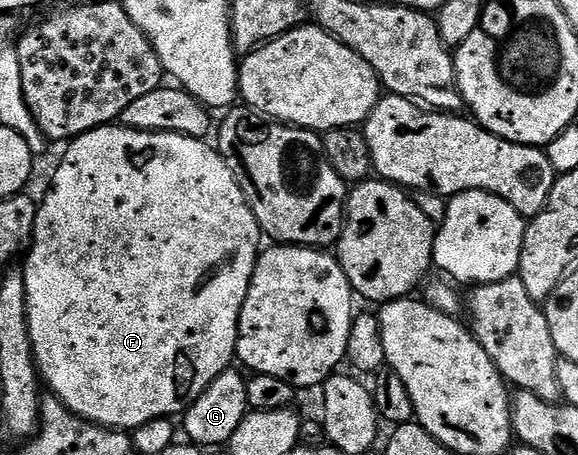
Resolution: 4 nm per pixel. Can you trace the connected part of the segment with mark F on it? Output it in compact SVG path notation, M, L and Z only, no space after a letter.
M109 124L109 125L106 125L106 126L100 126L100 127L99 127L99 128L97 128L97 129L96 129L96 130L91 130L91 131L90 131L90 132L86 132L86 133L85 133L85 134L80 134L80 135L78 135L78 137L76 137L76 138L73 138L73 139L71 139L71 141L69 141L69 142L68 142L68 143L67 143L67 146L66 146L66 149L68 149L68 151L66 151L66 152L65 152L65 154L64 154L64 159L62 159L62 160L61 160L61 162L60 162L60 167L58 167L58 168L57 168L57 170L56 170L56 175L54 175L54 176L53 176L53 178L52 178L52 191L50 191L50 192L49 192L49 194L48 194L48 195L46 195L46 196L45 196L45 198L44 198L44 199L42 199L42 200L41 200L41 199L39 199L39 202L38 202L38 209L37 209L37 212L36 212L36 223L35 223L35 224L34 224L34 228L33 228L33 229L32 229L32 237L31 237L31 239L30 239L30 245L29 245L29 246L28 246L28 247L27 247L27 250L26 250L26 255L27 255L27 254L28 254L28 259L26 259L26 260L24 260L24 259L23 259L23 262L22 262L22 265L23 265L23 267L24 267L24 279L25 279L25 280L26 280L26 304L27 304L27 305L28 305L28 331L29 331L29 332L30 332L30 340L31 340L31 341L32 341L32 355L34 355L34 356L35 356L35 357L36 357L36 368L37 368L37 371L38 371L38 373L39 373L39 375L40 375L40 377L41 377L41 379L42 379L42 382L43 382L43 385L44 385L44 386L45 386L45 387L47 387L47 389L48 389L48 386L49 386L49 388L50 388L50 389L52 389L52 390L49 390L49 391L51 391L51 393L52 393L52 394L53 394L53 395L55 395L55 397L57 397L57 398L59 398L59 399L60 399L60 402L61 402L61 403L62 403L62 404L66 404L66 408L67 408L67 409L68 409L68 410L69 410L69 411L70 411L70 412L74 412L74 413L75 413L75 414L77 414L77 415L78 415L78 417L79 417L79 418L85 418L85 420L87 420L87 422L96 422L96 423L97 423L97 424L99 424L99 426L110 426L110 427L112 427L112 429L114 429L114 430L123 430L123 431L125 431L125 432L131 432L131 431L133 431L133 430L136 430L136 429L138 429L138 427L139 427L139 426L140 426L140 425L144 425L144 424L146 424L146 422L147 422L147 421L152 421L152 420L154 420L154 419L155 419L155 418L169 418L169 419L171 419L171 418L172 418L172 417L173 417L173 416L175 416L175 415L174 415L174 414L176 414L176 416L180 416L180 415L183 415L183 413L184 413L184 411L185 411L185 410L187 410L187 408L188 408L188 406L189 406L189 405L190 405L190 403L191 403L191 402L193 402L193 401L194 401L194 400L198 400L198 396L202 396L202 392L203 392L203 391L204 391L204 389L205 389L205 388L207 388L207 386L209 386L209 385L210 385L210 383L212 383L212 381L214 381L214 380L215 380L215 379L216 379L216 377L217 377L217 376L218 376L218 375L219 375L219 374L220 374L220 373L222 373L222 371L223 371L223 370L227 370L227 369L229 369L229 367L231 367L231 366L232 366L232 365L233 365L233 362L234 362L234 359L235 359L235 358L236 358L236 341L237 341L237 340L238 340L238 324L239 324L239 323L240 323L240 313L241 313L241 312L242 312L242 308L243 308L243 307L244 307L244 301L245 301L245 300L246 300L246 296L247 296L247 295L248 295L248 289L249 289L249 288L250 288L250 284L251 284L251 283L252 283L252 277L253 277L253 276L254 276L254 268L255 268L255 267L256 267L256 259L257 259L257 257L258 257L258 255L259 255L259 254L260 254L260 253L261 253L261 250L262 250L262 245L261 245L261 246L260 246L260 238L261 238L261 239L262 239L262 231L261 231L261 229L260 229L260 225L259 225L259 224L258 224L258 220L257 220L257 219L256 219L256 217L255 217L255 216L254 216L254 212L253 212L253 211L252 211L252 209L250 209L250 208L249 208L249 207L248 207L248 201L247 201L247 200L246 200L246 196L245 196L245 195L244 195L244 193L243 193L243 192L242 192L242 188L241 188L241 187L240 187L240 185L239 185L239 184L238 184L238 180L234 180L234 172L230 172L230 168L229 168L229 167L228 167L228 166L227 166L227 165L226 165L226 164L225 164L225 163L224 163L224 161L223 161L223 160L222 160L222 156L221 156L221 155L220 155L220 151L219 151L219 149L216 149L216 148L213 148L213 147L212 147L212 150L211 150L211 148L210 148L210 147L208 147L208 146L207 146L207 145L208 145L208 144L209 144L209 143L208 143L208 142L207 142L207 141L204 141L204 140L201 140L201 139L198 139L198 138L191 138L191 137L190 137L190 136L182 136L182 135L181 135L181 134L171 134L171 133L170 133L170 132L150 132L150 131L149 131L149 130L132 130L132 129L130 129L130 127L128 127L128 126L122 126L122 125L119 125L119 124Z

